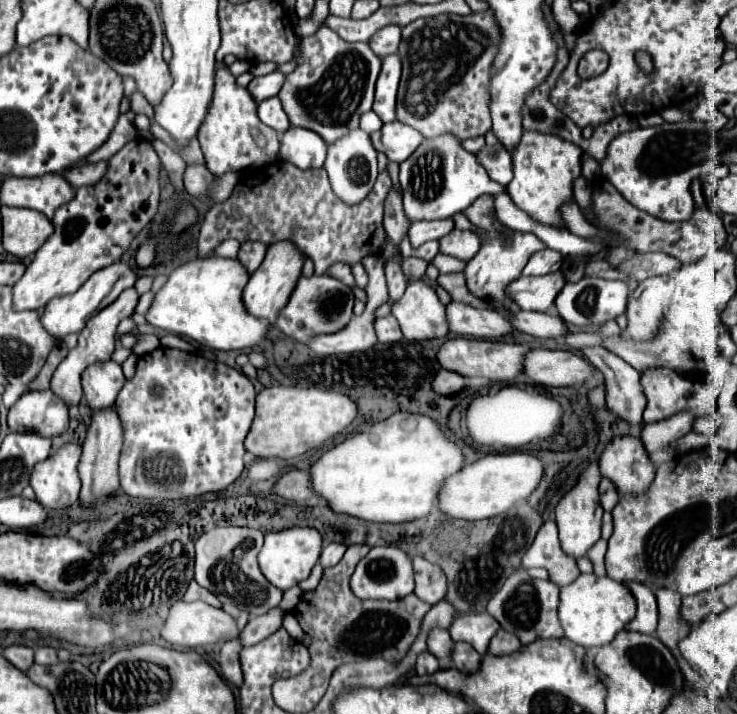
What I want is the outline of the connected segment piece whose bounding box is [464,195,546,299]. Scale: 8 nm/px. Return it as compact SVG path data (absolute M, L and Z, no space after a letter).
M482 195L478 197L466 211L464 215L486 233L486 237L482 239L482 247L480 251L466 263L464 275L466 275L466 285L468 289L480 297L480 299L500 299L500 291L502 287L506 287L506 283L510 283L510 279L516 279L522 271L522 267L528 263L528 259L546 249L546 245L532 233L520 233L520 231L512 231L508 227L504 227L496 215L494 215L494 197L492 195Z

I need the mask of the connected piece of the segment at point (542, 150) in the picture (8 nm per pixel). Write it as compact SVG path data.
M524 131L520 143L512 149L514 179L506 187L508 195L538 223L560 227L562 223L558 219L558 207L572 195L572 181L582 171L582 153L584 151L578 145L556 135Z

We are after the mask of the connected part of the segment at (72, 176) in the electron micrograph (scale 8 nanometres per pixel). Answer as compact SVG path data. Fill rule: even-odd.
M98 161L98 163L78 163L76 167L68 169L64 177L70 179L70 183L74 183L74 189L76 187L82 187L82 185L94 185L98 183L108 171L108 161Z

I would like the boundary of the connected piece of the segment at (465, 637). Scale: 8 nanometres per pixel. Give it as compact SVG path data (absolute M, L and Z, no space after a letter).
M472 613L472 615L460 615L448 631L454 641L466 641L480 655L486 655L488 643L498 633L498 629L500 629L500 623L492 621L492 615Z

